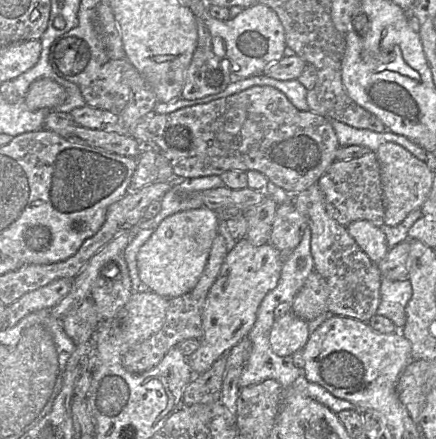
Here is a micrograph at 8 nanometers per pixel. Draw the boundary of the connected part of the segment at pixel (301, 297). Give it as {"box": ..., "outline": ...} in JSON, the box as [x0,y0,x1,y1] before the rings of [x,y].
{"box":[291,271,329,321],"outline":[[[313,271],[295,295],[291,311],[306,321],[312,321],[328,312],[328,297],[329,288],[325,279]]]}

